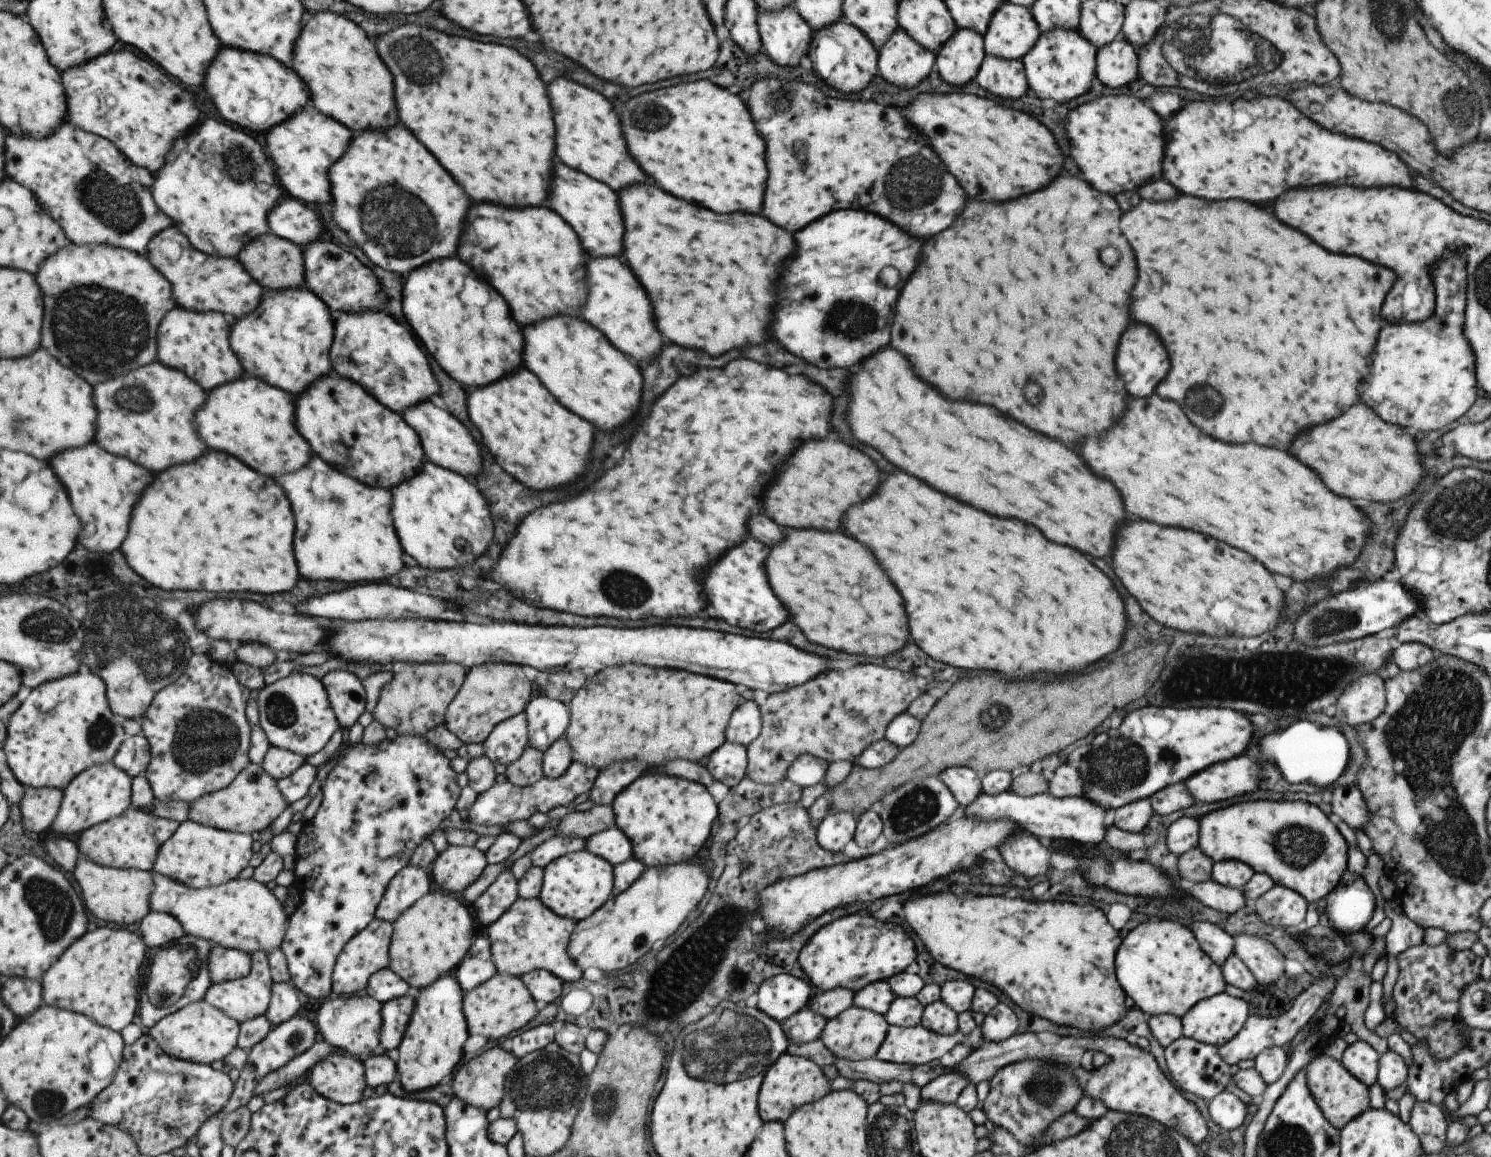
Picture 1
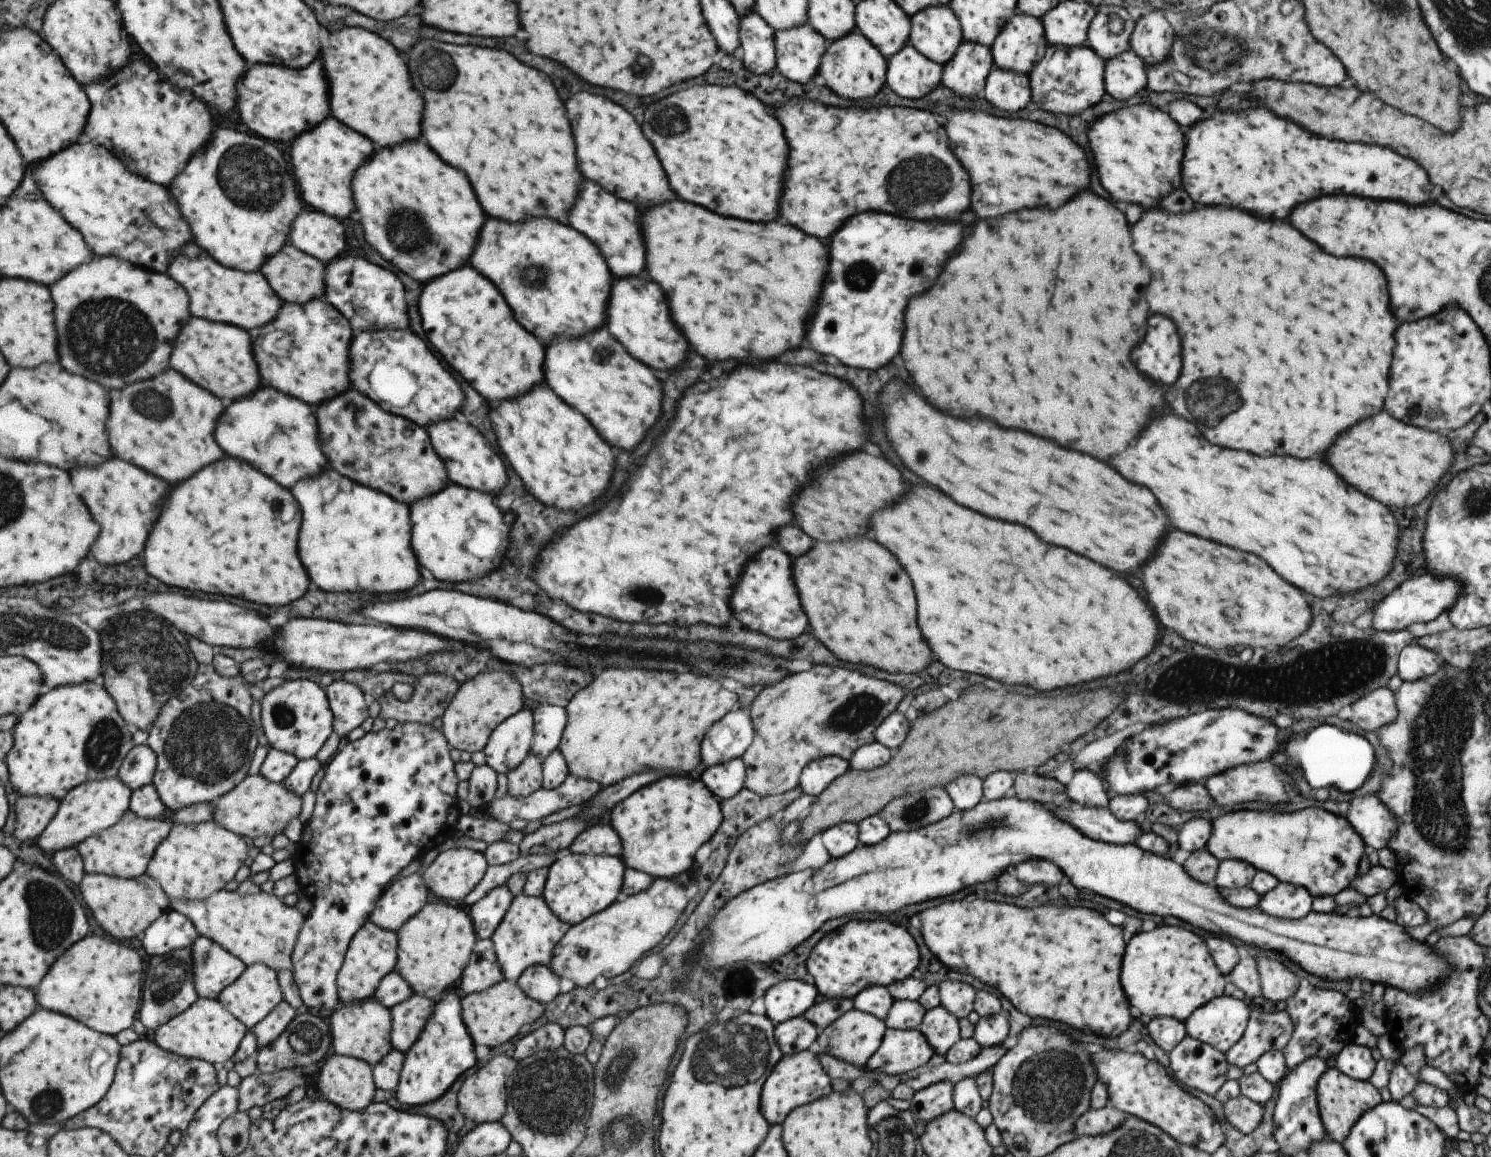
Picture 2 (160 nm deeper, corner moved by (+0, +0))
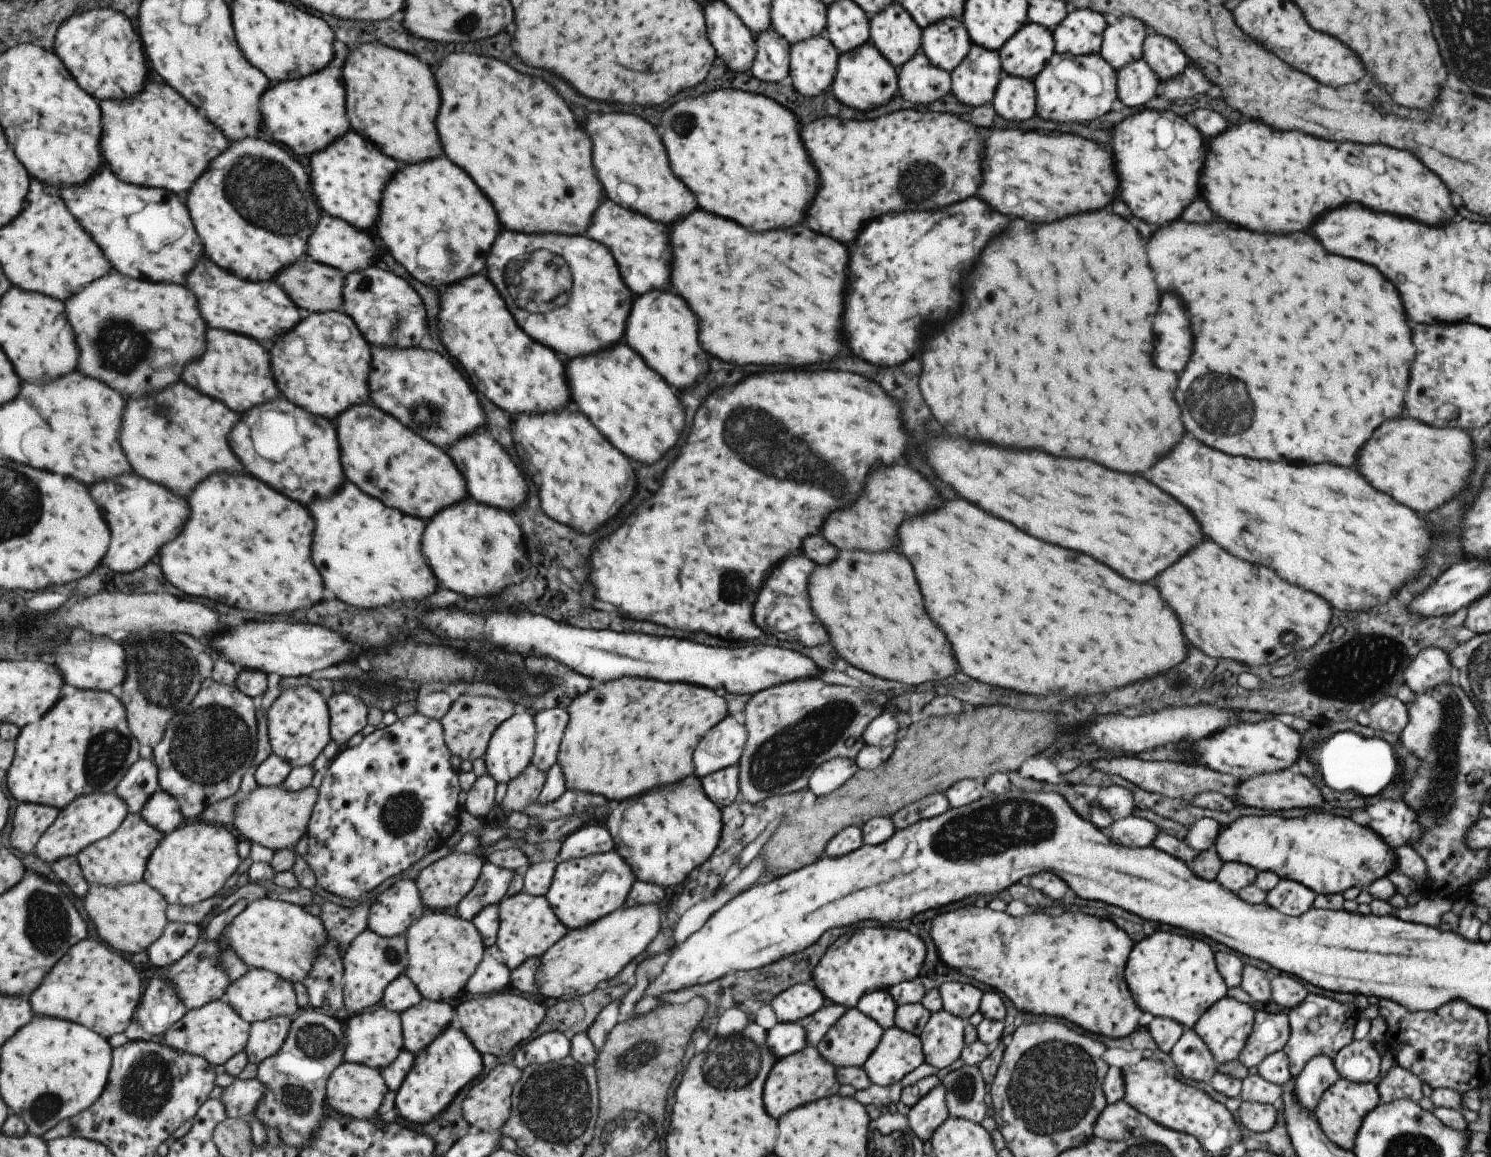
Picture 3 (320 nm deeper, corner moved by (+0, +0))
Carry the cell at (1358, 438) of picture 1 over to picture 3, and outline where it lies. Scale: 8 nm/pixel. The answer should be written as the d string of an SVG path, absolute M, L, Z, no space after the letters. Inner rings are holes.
M1399 418L1399 420L1383 422L1379 430L1373 432L1373 438L1369 438L1361 448L1361 454L1357 458L1357 468L1373 488L1393 496L1393 500L1409 506L1411 510L1429 512L1467 488L1469 474L1475 464L1471 446L1473 446L1471 438L1467 436L1467 432L1463 434L1463 430L1459 428L1433 428L1413 418Z

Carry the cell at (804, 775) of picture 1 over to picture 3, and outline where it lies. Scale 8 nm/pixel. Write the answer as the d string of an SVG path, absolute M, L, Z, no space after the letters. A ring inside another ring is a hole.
M844 757L828 759L819 766L814 766L814 770L809 774L806 789L816 798L830 794L842 786L855 770L858 769L854 760Z

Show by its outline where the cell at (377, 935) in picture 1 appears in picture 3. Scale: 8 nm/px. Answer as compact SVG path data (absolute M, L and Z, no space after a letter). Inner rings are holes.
M365 930L359 934L344 955L344 1002L353 1012L364 1013L377 1008L383 1001L387 986L409 968L408 938L406 934L383 937Z

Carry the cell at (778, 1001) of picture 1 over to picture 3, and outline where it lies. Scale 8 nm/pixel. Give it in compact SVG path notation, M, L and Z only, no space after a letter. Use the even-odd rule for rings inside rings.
M800 983L779 992L769 1005L777 1023L796 1023L817 1012L823 1006L823 998L816 987Z

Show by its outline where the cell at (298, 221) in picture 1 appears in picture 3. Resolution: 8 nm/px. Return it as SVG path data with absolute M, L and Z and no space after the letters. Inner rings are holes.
M325 214L309 241L308 254L313 260L342 270L346 275L373 267L377 256L375 240L347 221Z

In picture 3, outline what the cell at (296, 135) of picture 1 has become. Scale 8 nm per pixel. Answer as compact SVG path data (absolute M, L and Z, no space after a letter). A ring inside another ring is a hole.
M349 132L341 142L337 142L337 146L327 146L327 150L311 154L309 166L313 170L313 194L325 213L347 221L359 230L367 230L377 224L383 192L395 172L403 168L403 164L385 156L375 144L357 132Z

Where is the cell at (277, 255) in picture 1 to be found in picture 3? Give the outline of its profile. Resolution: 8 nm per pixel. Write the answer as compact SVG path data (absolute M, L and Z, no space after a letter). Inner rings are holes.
M303 256L295 265L288 266L277 275L277 282L283 286L296 305L305 313L328 313L341 311L344 306L346 274L332 266L317 262L310 256Z

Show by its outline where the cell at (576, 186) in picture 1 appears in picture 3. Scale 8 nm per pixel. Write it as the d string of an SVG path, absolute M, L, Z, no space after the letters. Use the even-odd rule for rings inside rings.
M605 200L593 214L593 222L584 232L587 238L601 242L613 254L617 270L633 294L645 294L649 290L665 290L669 286L671 272L671 248L667 240L667 230L661 224L647 220L641 214L619 208L617 204Z

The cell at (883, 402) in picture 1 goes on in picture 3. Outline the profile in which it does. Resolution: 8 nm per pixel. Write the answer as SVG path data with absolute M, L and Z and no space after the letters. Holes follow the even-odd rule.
M935 438L927 442L925 458L937 470L939 480L949 484L959 496L979 502L981 508L1025 530L1033 538L1083 552L1133 582L1153 580L1203 538L1201 528L1189 510L1169 494L1161 492L1141 476L1111 472L1089 460L1063 460L1039 450L1011 452L953 438Z

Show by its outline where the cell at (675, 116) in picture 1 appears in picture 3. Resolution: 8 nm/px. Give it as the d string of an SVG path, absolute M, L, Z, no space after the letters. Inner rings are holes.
M727 88L675 102L663 112L659 130L673 174L693 192L699 208L757 232L789 228L803 220L819 178L797 134L797 118L787 108L763 95Z

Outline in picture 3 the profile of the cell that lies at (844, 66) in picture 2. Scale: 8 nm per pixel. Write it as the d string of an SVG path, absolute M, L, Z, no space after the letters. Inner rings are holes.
M868 40L851 52L838 52L835 74L833 74L830 87L833 96L838 101L841 100L845 106L857 108L857 110L869 110L891 100L893 92L897 91L896 82L896 69Z

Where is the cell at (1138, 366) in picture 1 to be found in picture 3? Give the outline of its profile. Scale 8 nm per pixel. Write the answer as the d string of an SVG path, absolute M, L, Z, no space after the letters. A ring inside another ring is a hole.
M1165 292L1153 318L1153 362L1157 368L1181 372L1191 355L1191 330L1177 296Z

